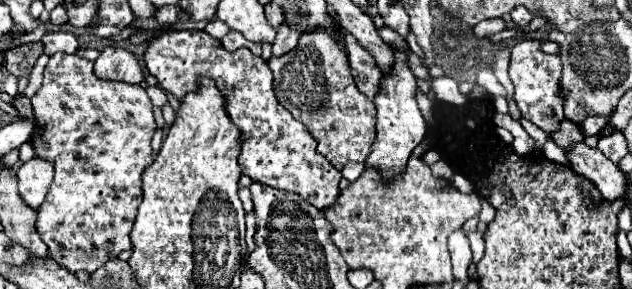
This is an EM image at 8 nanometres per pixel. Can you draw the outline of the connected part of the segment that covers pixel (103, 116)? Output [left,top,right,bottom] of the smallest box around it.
[32,54,156,272]

